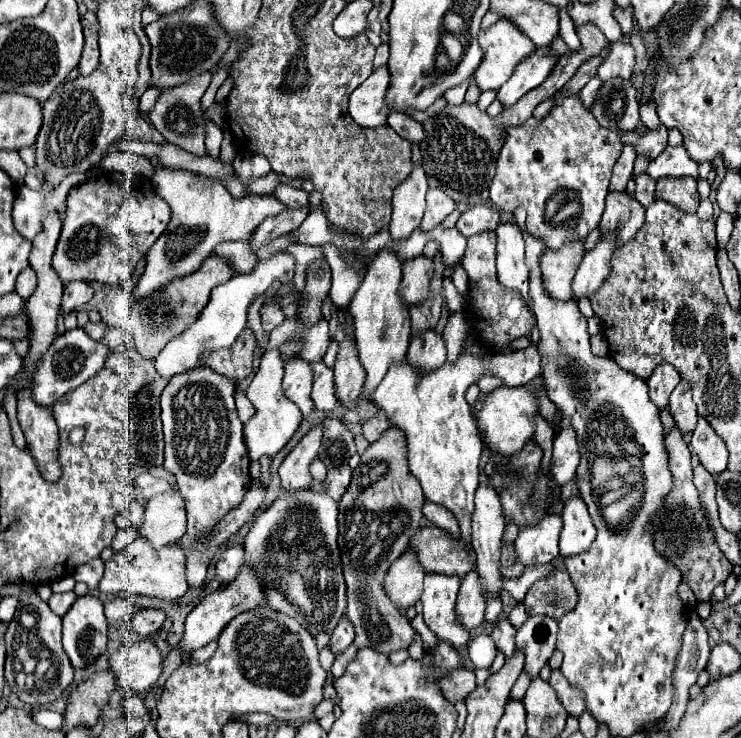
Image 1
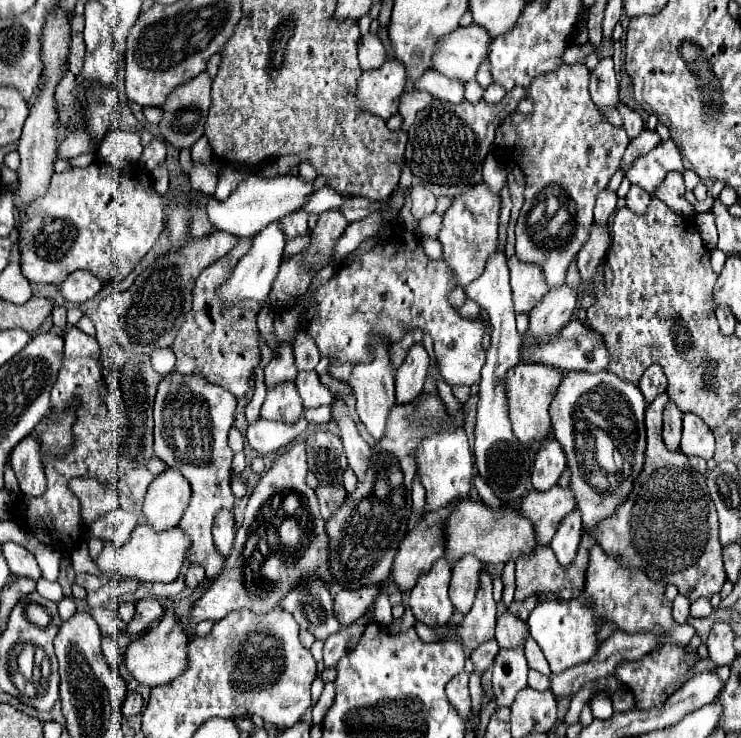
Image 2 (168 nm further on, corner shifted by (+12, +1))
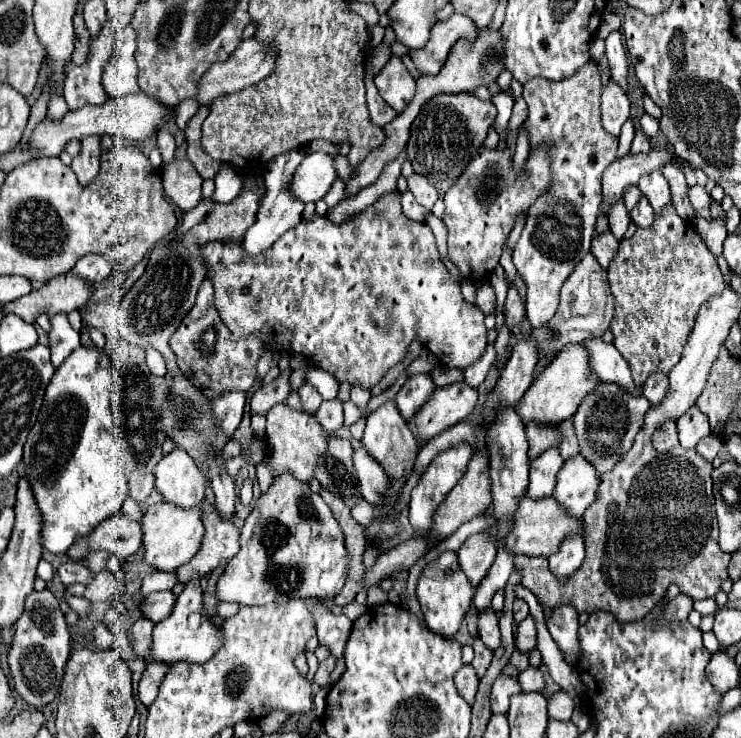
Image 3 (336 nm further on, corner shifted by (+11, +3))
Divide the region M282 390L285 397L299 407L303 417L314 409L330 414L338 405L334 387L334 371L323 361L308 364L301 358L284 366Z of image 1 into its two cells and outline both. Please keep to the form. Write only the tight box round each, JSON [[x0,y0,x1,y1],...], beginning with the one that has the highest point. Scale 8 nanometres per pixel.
[[282,358,315,417],[310,361,338,414]]

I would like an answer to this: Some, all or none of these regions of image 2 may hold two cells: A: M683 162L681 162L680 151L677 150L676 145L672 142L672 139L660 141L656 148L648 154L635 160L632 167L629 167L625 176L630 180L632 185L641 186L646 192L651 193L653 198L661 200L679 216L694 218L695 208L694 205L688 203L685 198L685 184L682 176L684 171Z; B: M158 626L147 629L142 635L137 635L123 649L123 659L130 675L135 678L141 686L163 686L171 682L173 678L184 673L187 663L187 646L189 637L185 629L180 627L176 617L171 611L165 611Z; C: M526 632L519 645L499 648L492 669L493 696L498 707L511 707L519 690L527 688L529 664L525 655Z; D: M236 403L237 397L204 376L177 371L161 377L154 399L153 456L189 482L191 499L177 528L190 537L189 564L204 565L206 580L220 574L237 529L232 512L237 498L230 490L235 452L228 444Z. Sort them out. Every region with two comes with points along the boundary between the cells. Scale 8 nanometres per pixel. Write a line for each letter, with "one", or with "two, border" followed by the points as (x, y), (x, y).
A: two, border (681, 172), (671, 171), (650, 192)
B: one
C: one
D: two, border (231, 511), (228, 509), (222, 510), (214, 518), (210, 530), (214, 549), (224, 559)

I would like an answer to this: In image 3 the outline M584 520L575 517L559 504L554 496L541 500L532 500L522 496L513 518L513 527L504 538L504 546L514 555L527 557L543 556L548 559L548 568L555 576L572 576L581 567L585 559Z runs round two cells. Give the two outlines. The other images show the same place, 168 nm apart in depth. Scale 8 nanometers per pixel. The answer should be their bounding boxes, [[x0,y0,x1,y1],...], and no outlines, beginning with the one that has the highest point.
[[504,496,584,557],[548,535,585,578]]

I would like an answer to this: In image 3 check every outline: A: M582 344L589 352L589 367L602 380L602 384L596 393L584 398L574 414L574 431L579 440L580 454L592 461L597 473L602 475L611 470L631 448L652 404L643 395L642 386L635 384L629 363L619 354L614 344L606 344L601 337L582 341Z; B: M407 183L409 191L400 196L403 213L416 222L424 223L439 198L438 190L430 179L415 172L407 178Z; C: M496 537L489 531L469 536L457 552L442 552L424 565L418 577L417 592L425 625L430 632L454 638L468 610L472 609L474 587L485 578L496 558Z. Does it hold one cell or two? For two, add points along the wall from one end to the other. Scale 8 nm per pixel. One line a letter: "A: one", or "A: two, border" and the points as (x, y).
A: two, border (602, 382), (612, 382), (631, 395), (642, 395)
B: two, border (410, 190), (412, 196), (430, 211)
C: two, border (456, 552), (460, 569), (474, 586)

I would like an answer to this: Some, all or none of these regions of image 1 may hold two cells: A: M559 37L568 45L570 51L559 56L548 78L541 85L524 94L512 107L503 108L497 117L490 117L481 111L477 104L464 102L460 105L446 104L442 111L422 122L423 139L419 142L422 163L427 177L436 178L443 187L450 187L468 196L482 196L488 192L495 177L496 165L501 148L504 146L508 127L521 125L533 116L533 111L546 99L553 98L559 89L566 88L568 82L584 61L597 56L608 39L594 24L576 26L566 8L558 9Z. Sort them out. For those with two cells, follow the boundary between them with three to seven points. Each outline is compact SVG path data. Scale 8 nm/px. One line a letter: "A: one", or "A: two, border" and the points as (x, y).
A: two, border (575, 25), (575, 34), (581, 43), (581, 48), (578, 51), (570, 51)

